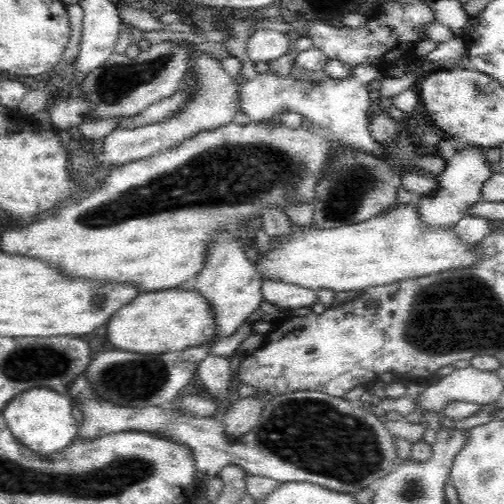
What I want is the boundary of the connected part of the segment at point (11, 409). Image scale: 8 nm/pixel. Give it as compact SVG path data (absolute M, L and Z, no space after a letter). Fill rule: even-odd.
M32 387L9 400L1 410L12 434L24 446L44 457L53 455L76 438L76 419L72 414L72 400L68 394L56 392L48 387Z

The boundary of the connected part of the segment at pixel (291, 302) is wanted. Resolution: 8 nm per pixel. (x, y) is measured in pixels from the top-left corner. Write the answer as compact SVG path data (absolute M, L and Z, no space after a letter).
M264 280L261 292L264 301L270 302L278 308L312 307L319 298L317 292L310 288L274 280Z

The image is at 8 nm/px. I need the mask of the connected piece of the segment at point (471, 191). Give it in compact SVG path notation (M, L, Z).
M470 147L460 150L447 161L444 170L439 174L438 190L413 200L422 223L428 227L454 227L456 221L467 216L471 206L482 199L481 188L492 175L490 163L482 154L473 152Z

